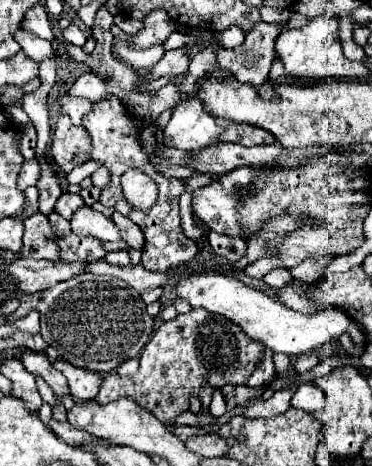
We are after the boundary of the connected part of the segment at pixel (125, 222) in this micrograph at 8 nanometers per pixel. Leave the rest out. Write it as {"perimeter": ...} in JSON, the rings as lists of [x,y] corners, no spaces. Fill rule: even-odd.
{"perimeter":[[[115,211],[111,219],[115,221],[117,227],[121,227],[121,233],[125,235],[125,241],[129,243],[131,249],[143,249],[143,245],[145,245],[143,231],[141,231],[129,217],[125,217],[125,215],[121,215],[121,213]]]}

